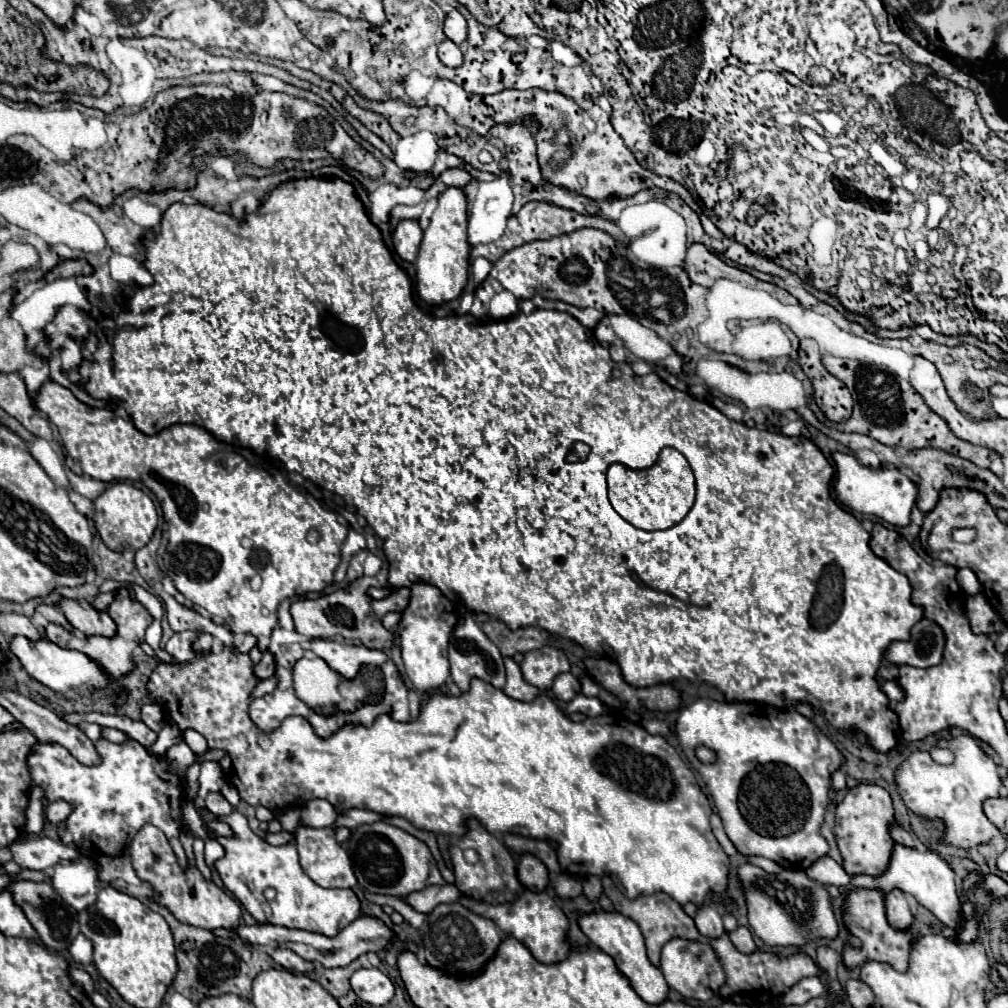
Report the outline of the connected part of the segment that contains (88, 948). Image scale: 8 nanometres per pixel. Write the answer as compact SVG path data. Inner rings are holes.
M78 934L74 944L70 946L70 956L78 964L90 964L92 962L92 944L90 944L90 940L86 940L86 936Z

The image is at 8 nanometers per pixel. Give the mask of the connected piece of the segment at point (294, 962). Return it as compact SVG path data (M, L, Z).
M276 948L272 958L282 964L286 970L294 970L294 972L302 972L302 974L310 974L314 970L314 964L308 962L308 960L302 960L298 954L290 952L290 950L282 950L282 948Z

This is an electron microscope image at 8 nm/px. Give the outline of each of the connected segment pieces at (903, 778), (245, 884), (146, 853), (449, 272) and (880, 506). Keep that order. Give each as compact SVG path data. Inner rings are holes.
M962 734L950 740L940 738L936 742L938 748L948 748L954 754L954 762L944 766L936 764L926 750L912 752L898 768L896 768L896 790L902 796L906 808L910 812L944 824L944 844L952 844L958 848L976 848L978 844L990 842L1000 832L990 824L986 814L982 812L982 802L990 796L998 796L998 788L1002 786L1000 770L994 760L978 746L978 742L969 734Z
M232 812L230 816L224 816L220 820L230 824L230 828L234 830L234 838L218 838L218 842L226 850L226 856L214 866L224 886L258 922L310 930L332 937L360 916L360 902L352 890L328 890L318 886L304 874L294 842L282 846L268 844L248 828L246 816L242 816L240 812ZM266 888L276 890L274 900L264 898Z
M146 824L134 836L130 844L130 856L138 878L152 884L152 888L160 896L160 904L164 904L178 920L206 930L216 930L216 928L230 930L240 926L242 922L240 904L234 898L230 898L222 888L218 888L214 882L208 882L198 868L188 868L186 872L182 872L164 832L158 830L156 826Z
M448 188L438 198L438 206L430 218L430 226L424 230L416 258L416 292L430 306L446 304L458 298L468 282L470 244L466 236L466 224L466 196L460 188Z
M832 454L832 460L836 464L836 494L842 504L846 504L848 508L852 508L856 512L882 518L894 526L908 526L910 524L910 510L916 502L918 488L908 476L904 476L896 468L874 470L874 468L862 466L850 454Z

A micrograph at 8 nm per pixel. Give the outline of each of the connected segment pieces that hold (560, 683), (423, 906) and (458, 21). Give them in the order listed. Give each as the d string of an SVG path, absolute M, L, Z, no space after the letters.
M564 672L562 676L556 676L554 686L552 686L552 694L558 700L570 702L578 692L580 692L580 682L578 682L576 676L572 676L570 672Z
M444 884L444 886L430 886L420 892L412 892L406 898L406 902L422 914L430 914L438 904L456 902L458 898L460 898L460 890L454 884Z
M450 10L444 20L446 38L452 40L454 44L462 44L466 40L466 32L468 32L468 26L466 26L464 16L458 10Z

